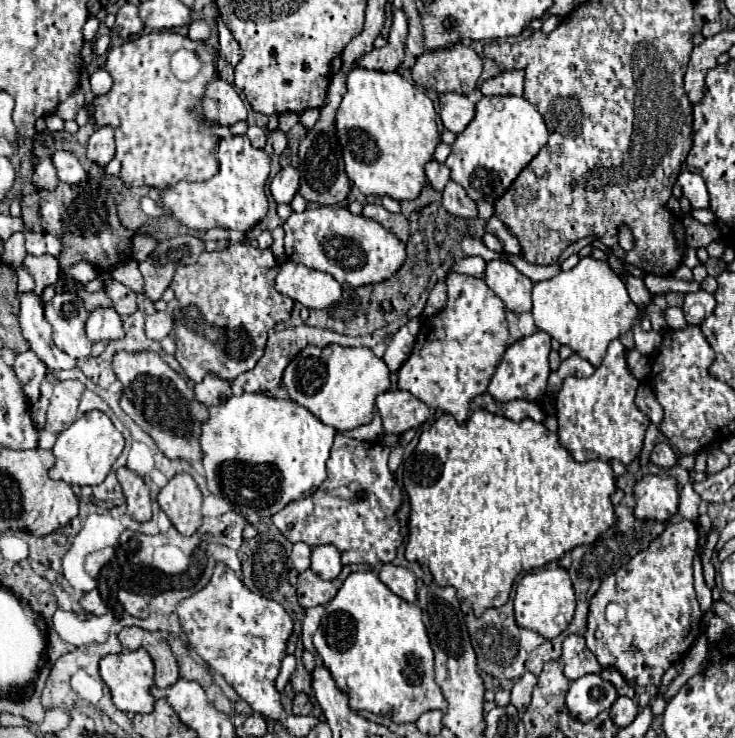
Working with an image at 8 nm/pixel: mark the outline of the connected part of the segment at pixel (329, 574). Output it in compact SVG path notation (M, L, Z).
M314 547L312 549L312 565L310 569L324 581L334 581L340 571L342 571L342 563L340 563L340 551L336 547Z

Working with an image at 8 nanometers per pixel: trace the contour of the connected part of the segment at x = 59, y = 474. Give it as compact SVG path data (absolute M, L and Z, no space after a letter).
M88 411L58 435L52 447L56 463L50 469L50 479L66 481L68 485L80 485L80 487L100 485L108 477L122 449L124 449L124 437L112 425L112 421L102 411Z

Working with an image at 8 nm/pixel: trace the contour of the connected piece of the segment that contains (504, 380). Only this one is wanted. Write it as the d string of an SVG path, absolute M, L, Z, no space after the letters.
M536 331L530 337L522 337L514 345L510 345L502 357L502 363L498 365L496 373L492 375L488 393L496 401L514 401L514 399L524 399L524 401L540 401L544 397L546 389L546 379L550 375L550 365L548 365L548 355L550 355L550 335L544 331Z

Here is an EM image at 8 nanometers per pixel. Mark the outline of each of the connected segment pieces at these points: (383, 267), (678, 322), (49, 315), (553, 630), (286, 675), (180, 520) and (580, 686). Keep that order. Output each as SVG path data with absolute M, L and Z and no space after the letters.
M308 207L284 221L284 247L294 263L332 275L340 285L356 289L390 279L406 261L406 245L374 219L354 215L348 207Z
M668 307L668 309L664 309L664 317L666 317L666 323L668 323L670 329L682 329L682 327L686 327L684 313L682 313L682 309L678 309L678 307Z
M58 293L44 305L46 321L52 325L52 339L58 349L74 359L90 357L92 341L84 333L88 311L74 293Z
M560 565L526 573L516 585L516 597L514 597L516 623L520 627L540 633L544 639L554 639L556 635L560 635L572 621L574 609L576 609L574 587L572 587L568 571Z
M287 654L282 661L282 669L280 669L280 675L278 675L278 679L276 679L276 689L278 689L278 691L282 691L282 689L286 687L288 679L290 679L290 675L292 675L292 671L294 671L295 669L296 669L295 656Z
M188 473L168 481L158 495L158 505L182 535L194 535L202 525L202 493Z
M594 673L572 681L570 691L566 695L566 705L570 707L570 713L576 719L590 721L600 711L610 709L616 697L618 697L616 687Z

